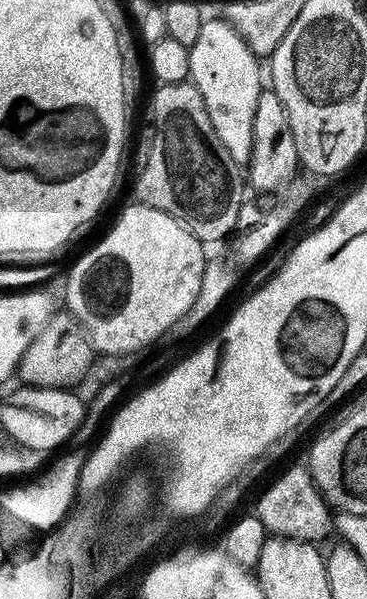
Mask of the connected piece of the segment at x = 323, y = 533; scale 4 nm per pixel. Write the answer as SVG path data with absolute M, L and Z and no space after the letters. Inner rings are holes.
M306 467L283 472L259 496L259 505L253 508L268 533L286 536L289 540L320 542L333 532L333 512L315 484Z

